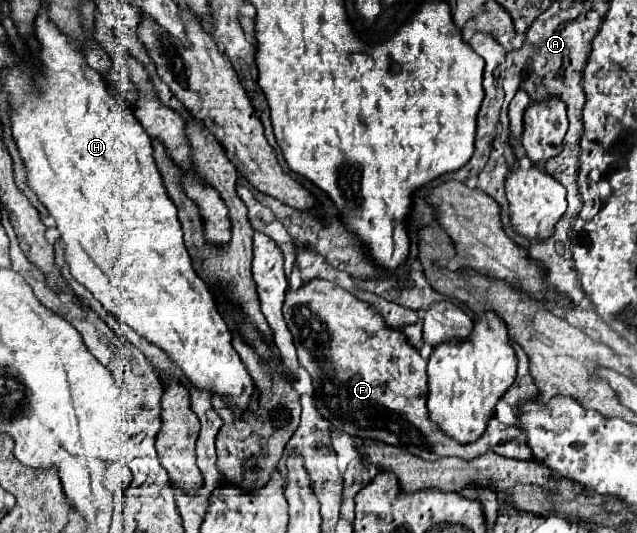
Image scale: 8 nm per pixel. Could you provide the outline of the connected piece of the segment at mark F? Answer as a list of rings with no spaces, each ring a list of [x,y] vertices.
[[[311,280],[297,292],[287,290],[287,298],[283,304],[283,316],[285,322],[293,334],[299,364],[311,374],[313,378],[313,400],[319,414],[329,420],[335,428],[369,440],[379,440],[391,446],[405,448],[409,454],[415,454],[423,460],[439,460],[447,456],[457,456],[463,460],[473,460],[487,450],[497,452],[505,458],[517,458],[517,460],[533,460],[533,452],[527,446],[527,434],[519,426],[507,426],[501,424],[495,416],[489,420],[487,430],[483,436],[469,444],[459,444],[453,438],[449,438],[435,422],[429,418],[427,408],[427,374],[425,366],[427,360],[421,358],[419,350],[411,346],[403,332],[389,328],[383,322],[383,316],[369,304],[353,296],[351,292],[343,290],[341,286],[329,282],[329,280]]]

